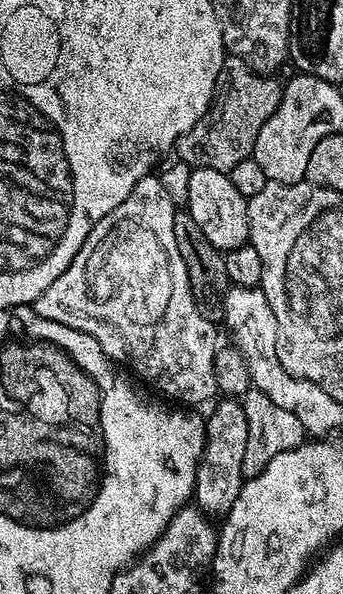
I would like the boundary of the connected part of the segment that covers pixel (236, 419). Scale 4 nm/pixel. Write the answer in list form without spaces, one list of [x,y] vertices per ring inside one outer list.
[[[235,399],[217,400],[218,408],[205,420],[206,447],[198,463],[194,482],[193,502],[207,517],[225,517],[232,509],[244,482],[244,449],[248,449],[248,417],[244,417],[241,402]]]

